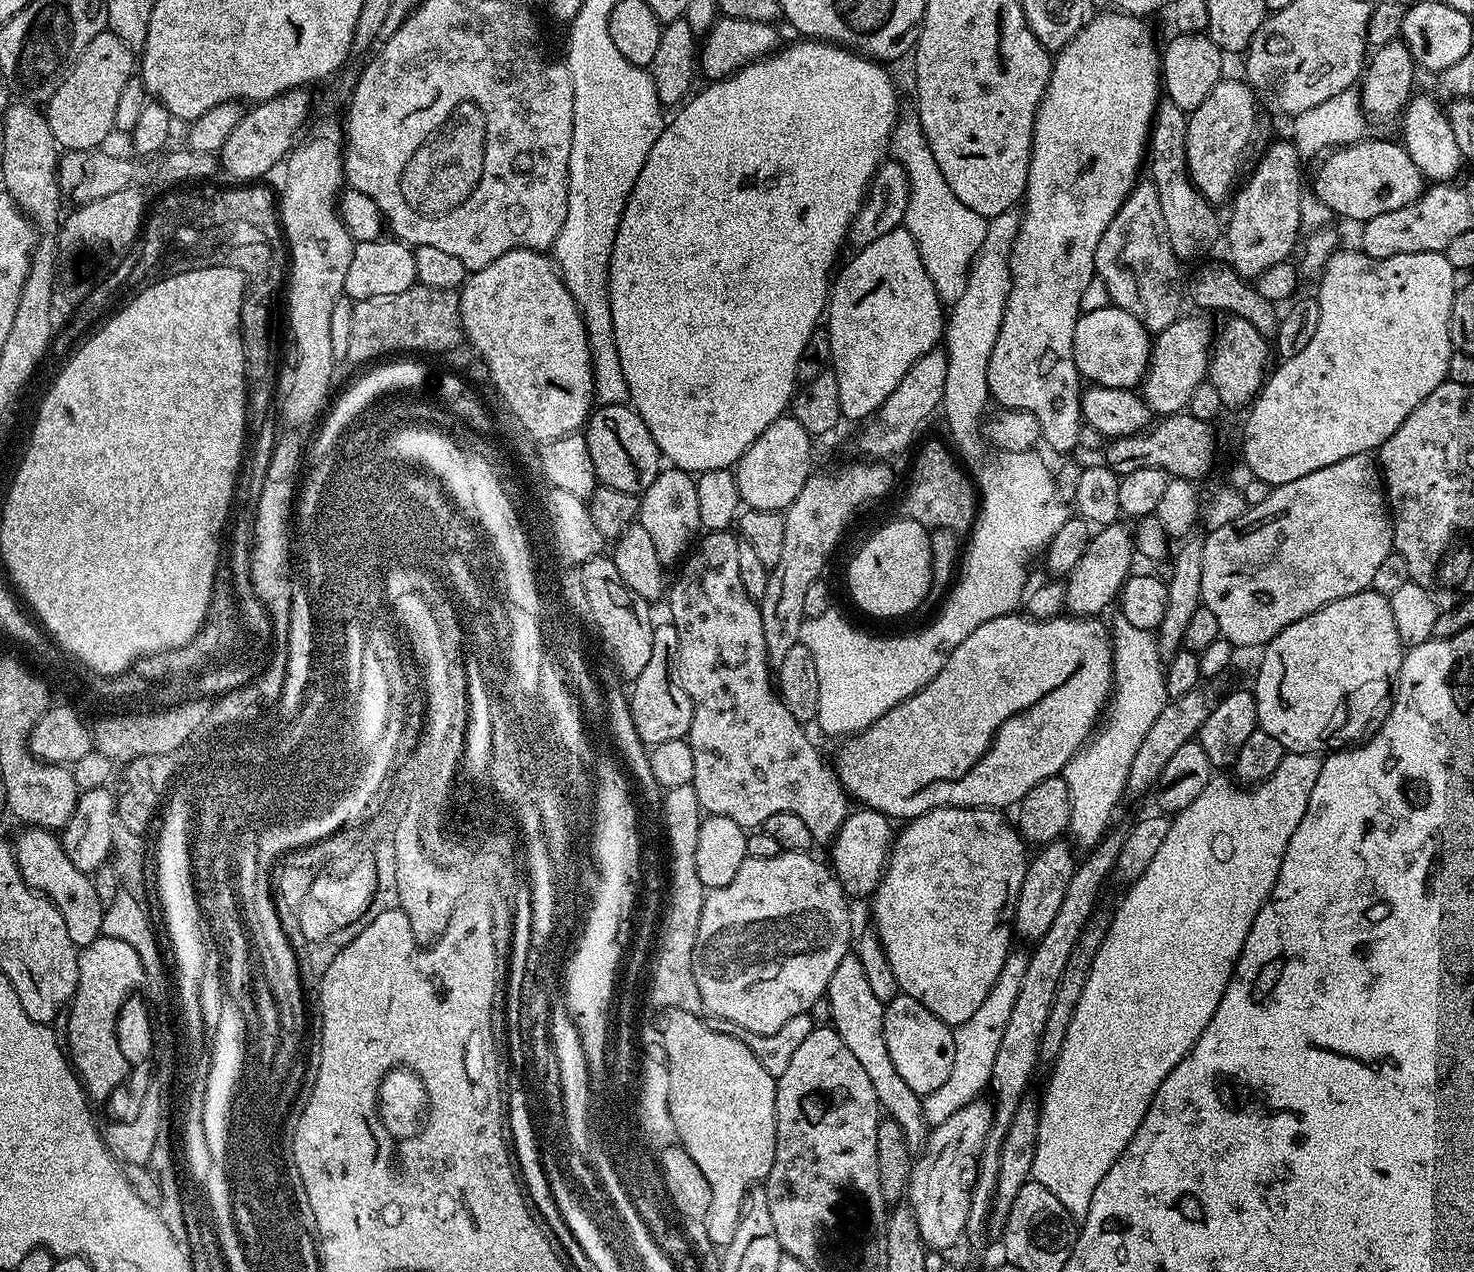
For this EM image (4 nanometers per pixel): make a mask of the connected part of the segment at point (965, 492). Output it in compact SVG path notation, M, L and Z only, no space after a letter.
M932 440L920 448L912 464L912 477L904 492L904 512L907 519L918 522L929 530L943 530L964 534L975 525L978 515L978 488L973 477L960 469L961 461L951 452L947 443Z

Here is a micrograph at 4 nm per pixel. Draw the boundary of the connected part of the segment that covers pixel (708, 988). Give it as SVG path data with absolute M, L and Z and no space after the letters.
M781 851L774 858L754 858L749 856L738 866L738 874L728 885L721 888L713 888L707 893L702 902L702 918L698 921L698 938L694 938L694 954L692 955L692 973L694 982L698 984L698 994L704 1010L709 1011L717 1021L729 1020L738 1026L746 1026L754 1034L774 1034L782 1030L785 1022L790 1018L798 1018L798 1014L809 1013L814 1002L818 1001L827 993L830 977L842 962L844 956L849 955L854 944L854 932L852 936L852 916L848 913L849 897L845 896L842 886L837 882L835 875L827 863L819 864L815 855L807 852Z

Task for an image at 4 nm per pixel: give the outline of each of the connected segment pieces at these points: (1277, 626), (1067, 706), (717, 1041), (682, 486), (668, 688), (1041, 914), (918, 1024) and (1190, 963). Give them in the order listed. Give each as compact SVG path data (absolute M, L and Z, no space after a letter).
M1367 452L1354 454L1350 458L1342 458L1342 462L1334 462L1334 466L1322 466L1322 470L1314 470L1314 474L1306 474L1306 478L1294 478L1294 482L1286 482L1273 487L1266 502L1258 502L1245 507L1243 514L1234 518L1234 522L1226 522L1222 526L1211 529L1208 537L1202 540L1202 594L1203 607L1214 610L1214 618L1218 618L1221 637L1227 639L1237 649L1256 648L1269 644L1286 626L1306 618L1310 613L1318 611L1322 606L1334 602L1338 598L1350 598L1350 594L1358 594L1372 588L1372 579L1382 566L1388 555L1394 552L1392 547L1392 518L1386 507L1386 493L1382 473L1377 461Z
M1009 614L999 616L990 622L982 622L973 632L948 656L948 661L938 670L938 674L922 690L918 690L910 698L906 698L898 706L891 708L878 722L874 722L865 732L845 739L844 744L836 752L834 767L840 785L857 805L872 808L883 816L897 818L904 816L905 821L915 816L926 814L935 808L995 808L1008 810L1008 807L1019 805L1023 796L1038 782L1051 776L1059 776L1064 767L1072 761L1072 757L1084 747L1086 741L1093 735L1110 693L1114 688L1112 674L1112 641L1109 629L1104 629L1103 619L1085 618L1071 614L1061 614L1052 620L1033 620L1027 614L1015 616Z
M686 1010L661 1017L660 1032L664 1032L664 1052L672 1060L671 1116L680 1124L679 1144L694 1158L696 1165L710 1182L712 1201L706 1217L710 1242L723 1250L738 1230L740 1209L753 1186L767 1181L770 1166L774 1166L776 1149L776 1077L766 1074L766 1066L738 1038L722 1034L715 1027L701 1028Z
M667 467L654 482L645 485L641 495L638 523L653 539L654 550L666 566L679 563L691 549L699 533L698 494L695 477L681 468Z
M670 622L657 623L652 630L650 662L646 662L642 674L638 674L630 688L634 726L645 746L683 740L690 730L692 703L676 673L677 658L678 630Z
M1063 839L1054 840L1052 843L1043 845L1037 856L1033 855L1028 862L1028 869L1020 883L1020 889L1016 895L1014 909L1014 932L1029 942L1035 942L1050 930L1050 922L1058 914L1062 907L1062 898L1066 898L1066 886L1070 886L1070 878L1074 874L1078 863L1078 856L1072 853L1068 844L1063 844Z
M898 994L889 1004L885 1004L884 1033L890 1062L894 1062L902 1082L906 1082L914 1094L922 1098L929 1096L950 1078L950 1070L954 1070L953 1029L944 1024L942 1018L930 1014L922 1002Z
M1290 752L1284 755L1278 770L1274 770L1274 774L1269 780L1263 780L1261 784L1255 786L1237 786L1231 779L1228 781L1224 777L1227 775L1213 775L1212 781L1206 786L1206 790L1202 790L1202 794L1198 794L1198 798L1194 798L1194 802L1190 802L1190 806L1186 806L1186 810L1175 813L1170 826L1170 834L1166 834L1166 838L1162 841L1162 846L1158 849L1158 854L1154 854L1154 859L1150 861L1150 866L1146 866L1143 874L1125 891L1128 893L1125 894L1124 901L1120 904L1120 909L1117 907L1113 911L1110 930L1094 958L1092 969L1090 970L1090 978L1086 978L1086 986L1082 990L1082 998L1078 998L1078 1006L1074 1010L1074 1018L1070 1018L1070 1030L1066 1030L1066 1042L1062 1042L1062 1050L1058 1054L1055 1064L1051 1065L1050 1072L1052 1072L1052 1077L1049 1078L1048 1089L1044 1092L1044 1104L1042 1100L1042 1103L1039 1105L1038 1142L1036 1143L1031 1179L1035 1183L1046 1186L1046 1190L1050 1190L1050 1194L1054 1194L1054 1198L1058 1198L1058 1202L1062 1202L1062 1206L1066 1206L1066 1210L1072 1215L1073 1220L1077 1222L1084 1221L1086 1214L1090 1210L1090 1198L1094 1198L1094 1190L1098 1190L1098 1182L1102 1182L1102 1178L1106 1178L1106 1170L1110 1170L1110 1166L1114 1166L1114 1162L1122 1154L1122 1150L1126 1146L1130 1146L1130 1138L1134 1138L1138 1126L1142 1126L1142 1118L1146 1118L1146 1110L1150 1110L1150 1102L1154 1102L1154 1094L1158 1094L1158 1086L1162 1086L1166 1074L1170 1074L1170 1070L1174 1070L1174 1066L1178 1066L1178 1062L1182 1062L1182 1058L1186 1058L1186 1054L1194 1046L1194 1042L1198 1042L1202 1030L1206 1030L1206 1026L1210 1026L1210 1018L1214 1018L1214 1010L1218 1010L1218 1002L1222 1002L1222 994L1226 990L1226 986L1232 977L1232 971L1235 970L1238 958L1242 954L1242 946L1250 934L1250 926L1254 926L1254 918L1258 918L1258 910L1262 910L1262 906L1268 901L1268 895L1274 890L1274 882L1278 878L1278 870L1282 866L1282 858L1286 854L1286 846L1290 842L1290 834L1294 834L1294 830L1298 830L1298 822L1302 822L1302 814L1306 814L1306 802L1310 802L1310 790L1314 790L1314 782L1318 782L1318 774L1321 770L1322 759L1317 753Z

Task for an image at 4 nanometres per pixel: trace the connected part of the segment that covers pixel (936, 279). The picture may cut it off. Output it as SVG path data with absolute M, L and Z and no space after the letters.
M901 115L897 119L890 156L904 167L910 182L910 202L902 227L912 235L918 254L922 254L922 266L926 266L926 274L930 274L930 282L934 282L940 303L953 306L966 291L968 271L986 237L988 220L962 206L946 178L942 178L942 170L938 170L938 162L934 162L934 154L930 154L930 142L922 130L919 116Z

